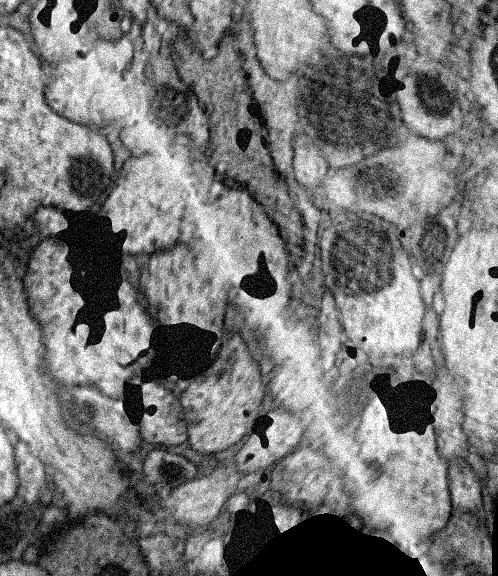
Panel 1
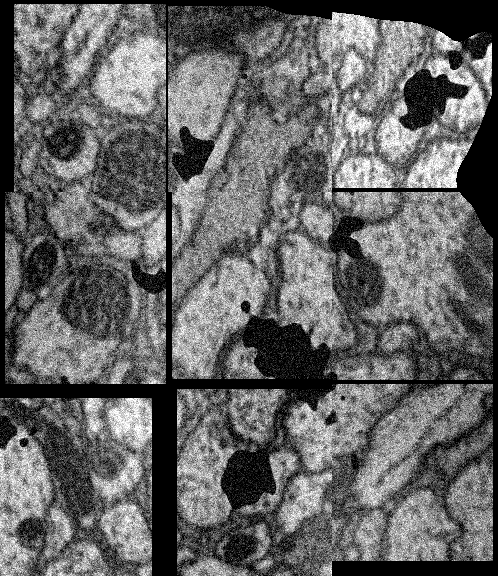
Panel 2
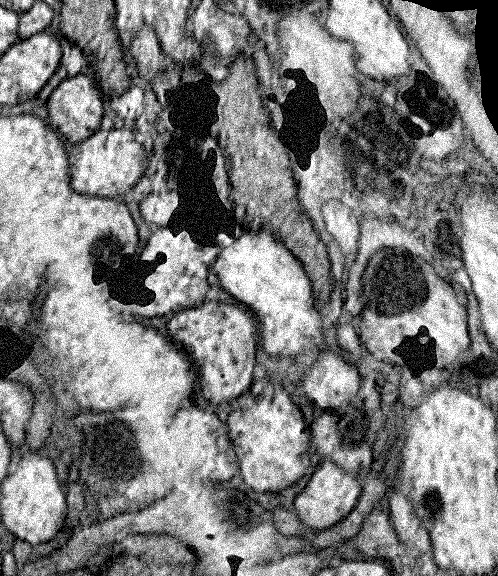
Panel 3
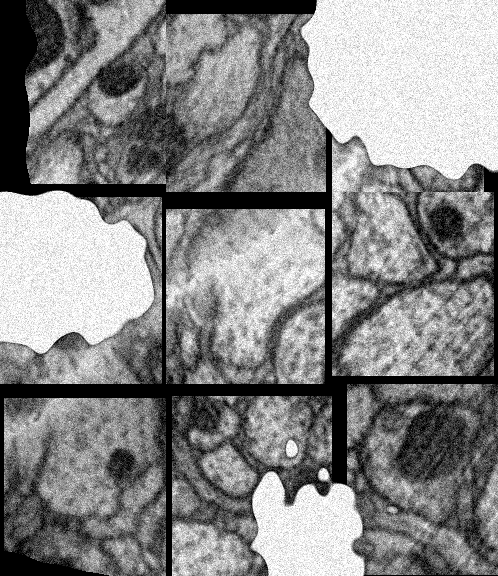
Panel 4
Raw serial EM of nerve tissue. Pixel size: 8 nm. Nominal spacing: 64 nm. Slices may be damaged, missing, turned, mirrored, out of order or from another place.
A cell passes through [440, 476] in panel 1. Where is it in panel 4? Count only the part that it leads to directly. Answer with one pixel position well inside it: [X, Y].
[107, 428]

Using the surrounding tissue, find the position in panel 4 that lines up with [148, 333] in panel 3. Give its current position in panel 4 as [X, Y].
[395, 300]

